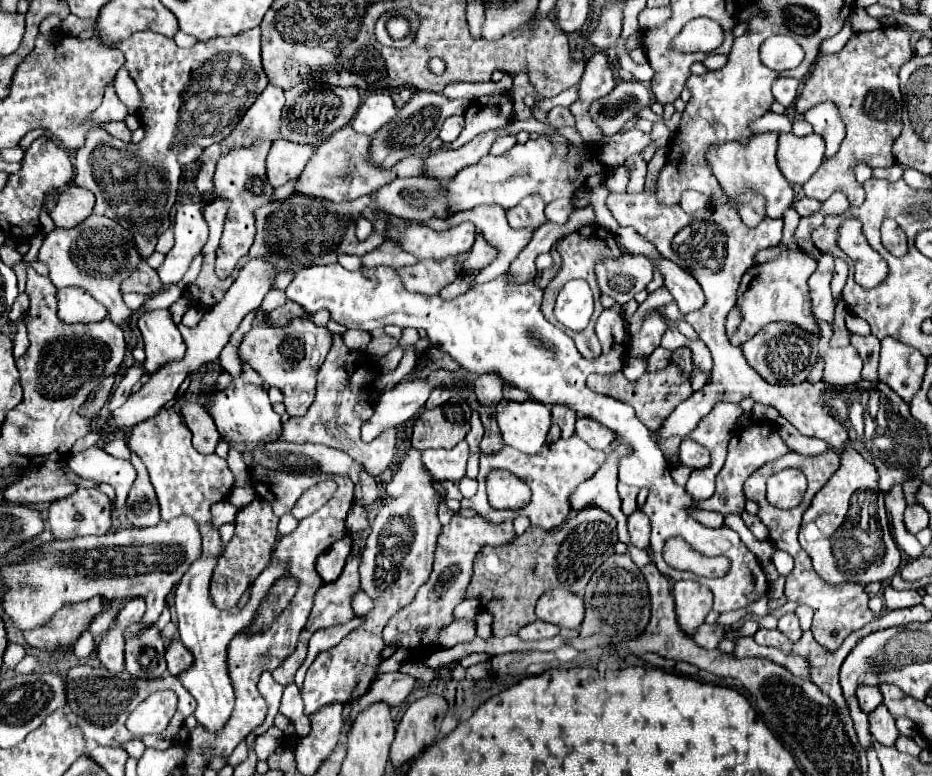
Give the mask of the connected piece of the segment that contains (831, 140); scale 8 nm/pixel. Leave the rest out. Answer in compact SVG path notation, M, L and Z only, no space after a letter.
M823 102L811 108L805 114L805 120L813 126L813 132L819 134L827 142L825 158L831 158L837 154L843 138L845 138L845 126L841 124L837 106L833 102Z

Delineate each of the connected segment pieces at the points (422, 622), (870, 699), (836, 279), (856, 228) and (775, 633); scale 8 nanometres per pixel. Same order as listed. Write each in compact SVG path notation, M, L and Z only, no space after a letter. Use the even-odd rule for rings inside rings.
M453 516L451 522L443 528L441 532L441 540L437 544L437 552L435 552L435 564L433 564L433 572L431 578L419 588L417 592L417 600L413 600L413 604L409 608L403 608L397 614L397 624L393 626L393 636L383 638L385 646L397 646L397 648L405 648L405 650L421 650L421 652L411 652L413 656L417 654L429 654L435 650L437 646L437 638L443 626L453 622L453 610L459 602L465 600L465 590L471 582L473 576L473 560L477 556L477 552L483 546L503 546L509 544L515 538L515 530L511 522L493 526L487 524L485 520L481 520L479 516L473 518L463 518L463 516ZM409 634L425 634L425 638L407 638Z
M861 686L861 688L857 690L857 698L859 698L859 706L861 706L861 710L863 710L865 714L873 712L873 710L883 702L881 692L879 692L879 688L875 688L875 686Z
M837 258L837 260L835 260L835 274L833 274L833 280L831 280L831 288L833 288L833 296L835 296L835 298L839 296L839 292L841 292L843 286L845 286L847 272L849 272L847 262L845 262L843 258Z
M847 220L845 224L841 224L839 248L853 260L855 282L859 286L875 288L887 278L887 262L873 248L869 248L857 220Z
M759 628L755 632L755 640L757 640L757 644L781 648L781 650L791 650L791 646L793 646L793 640L785 638L785 634L781 634L779 630L767 630L767 628Z

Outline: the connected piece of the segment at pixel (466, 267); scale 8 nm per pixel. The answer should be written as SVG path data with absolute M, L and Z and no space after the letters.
M477 232L477 236L475 236L475 244L473 244L473 248L469 250L467 258L463 260L461 268L463 268L463 272L479 270L479 268L489 266L495 258L497 258L497 248L489 246L489 244L485 242L483 234L481 234L481 232Z

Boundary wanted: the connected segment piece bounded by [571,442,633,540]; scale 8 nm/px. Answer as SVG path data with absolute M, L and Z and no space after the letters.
M617 442L609 452L605 464L587 482L583 482L571 496L573 510L581 510L589 504L597 504L605 508L609 514L613 514L619 524L619 540L629 540L629 536L627 536L627 518L621 512L621 506L617 506L617 466L621 458L631 454L633 448L629 444Z

